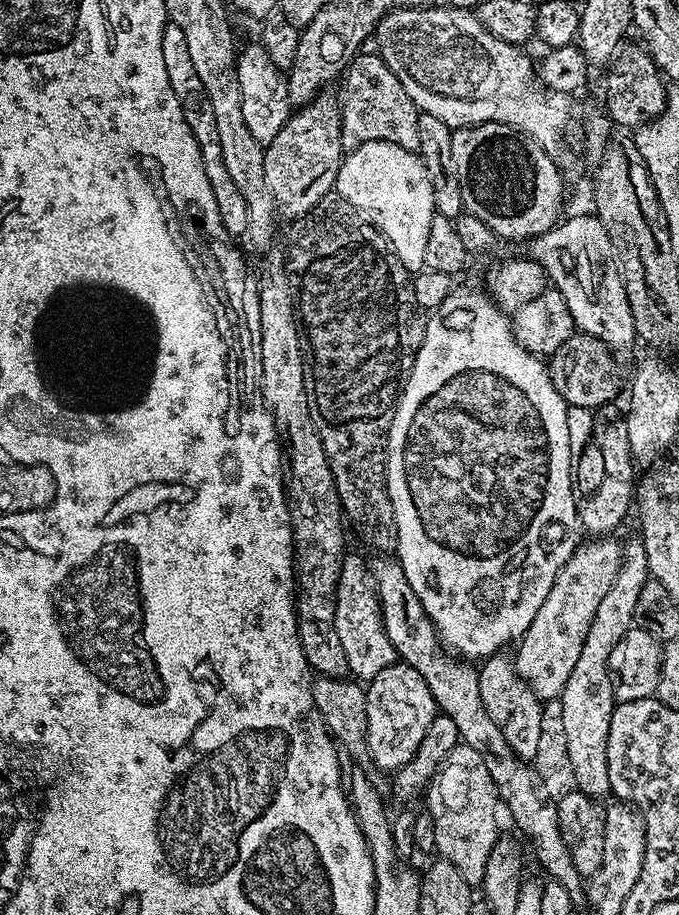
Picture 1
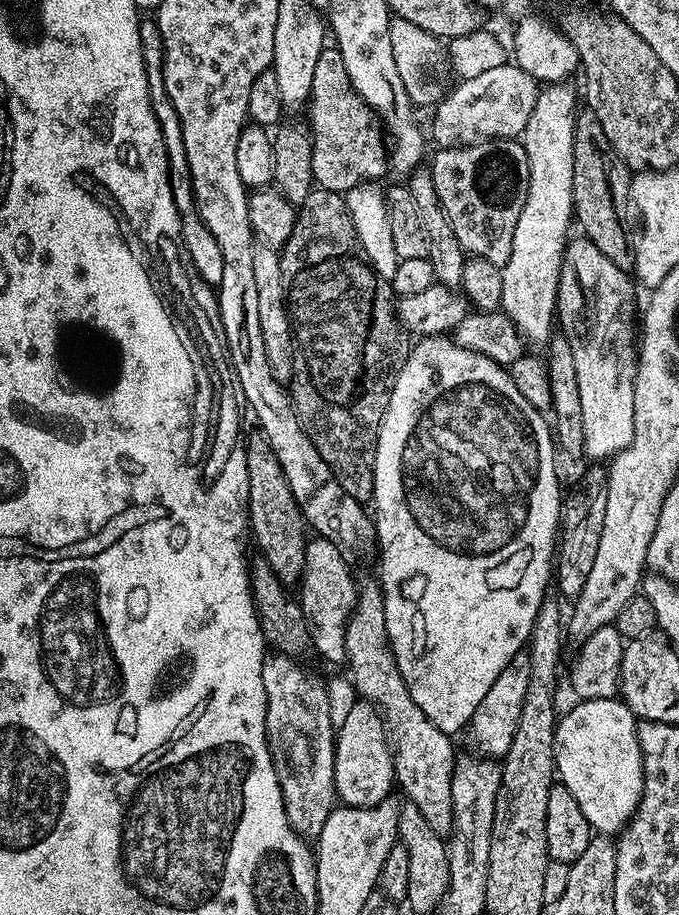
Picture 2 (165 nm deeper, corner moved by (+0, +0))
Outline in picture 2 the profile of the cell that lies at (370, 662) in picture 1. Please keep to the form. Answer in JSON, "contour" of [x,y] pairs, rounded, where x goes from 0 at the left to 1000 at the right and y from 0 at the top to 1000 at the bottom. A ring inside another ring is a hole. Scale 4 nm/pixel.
{"contour":[[[459,588],[448,602],[448,627],[439,639],[439,659],[457,689],[459,708],[477,721],[505,727],[510,722],[510,684],[524,661],[527,640],[518,636],[514,613],[492,592]]]}

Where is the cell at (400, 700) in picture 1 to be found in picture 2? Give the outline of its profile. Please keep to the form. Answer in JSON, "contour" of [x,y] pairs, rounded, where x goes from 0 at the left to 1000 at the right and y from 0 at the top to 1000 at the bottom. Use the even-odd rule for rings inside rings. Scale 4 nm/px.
{"contour":[[[529,767],[513,779],[507,783],[507,788],[499,788],[498,799],[495,801],[495,823],[492,824],[492,855],[495,856],[495,869],[498,871],[499,878],[511,882],[524,882],[524,883],[542,883],[549,882],[552,879],[563,878],[564,874],[570,873],[574,870],[577,864],[576,861],[580,861],[580,849],[583,846],[583,839],[577,835],[577,819],[574,816],[573,810],[568,808],[568,792],[557,781],[557,775],[552,769],[546,767]]]}

